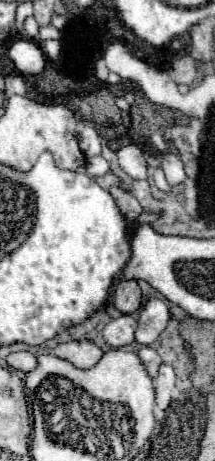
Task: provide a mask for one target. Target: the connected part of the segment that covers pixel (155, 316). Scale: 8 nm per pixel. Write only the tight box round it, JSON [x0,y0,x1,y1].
[136,298,170,346]

